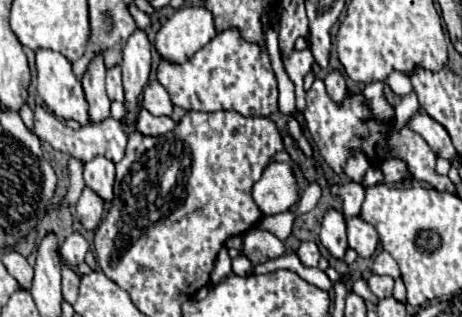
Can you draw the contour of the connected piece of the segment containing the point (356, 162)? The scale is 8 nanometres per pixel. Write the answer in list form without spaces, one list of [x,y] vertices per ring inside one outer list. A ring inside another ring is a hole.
[[[357,153],[357,155],[353,155],[353,157],[347,161],[347,165],[345,165],[345,175],[347,175],[351,181],[361,183],[363,177],[365,177],[365,173],[367,173],[367,169],[369,169],[369,161],[365,159],[365,155]]]

